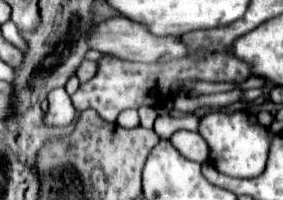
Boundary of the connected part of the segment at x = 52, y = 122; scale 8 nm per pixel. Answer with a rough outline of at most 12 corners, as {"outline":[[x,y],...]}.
{"outline":[[65,89],[49,93],[45,127],[67,127],[75,109]]}

